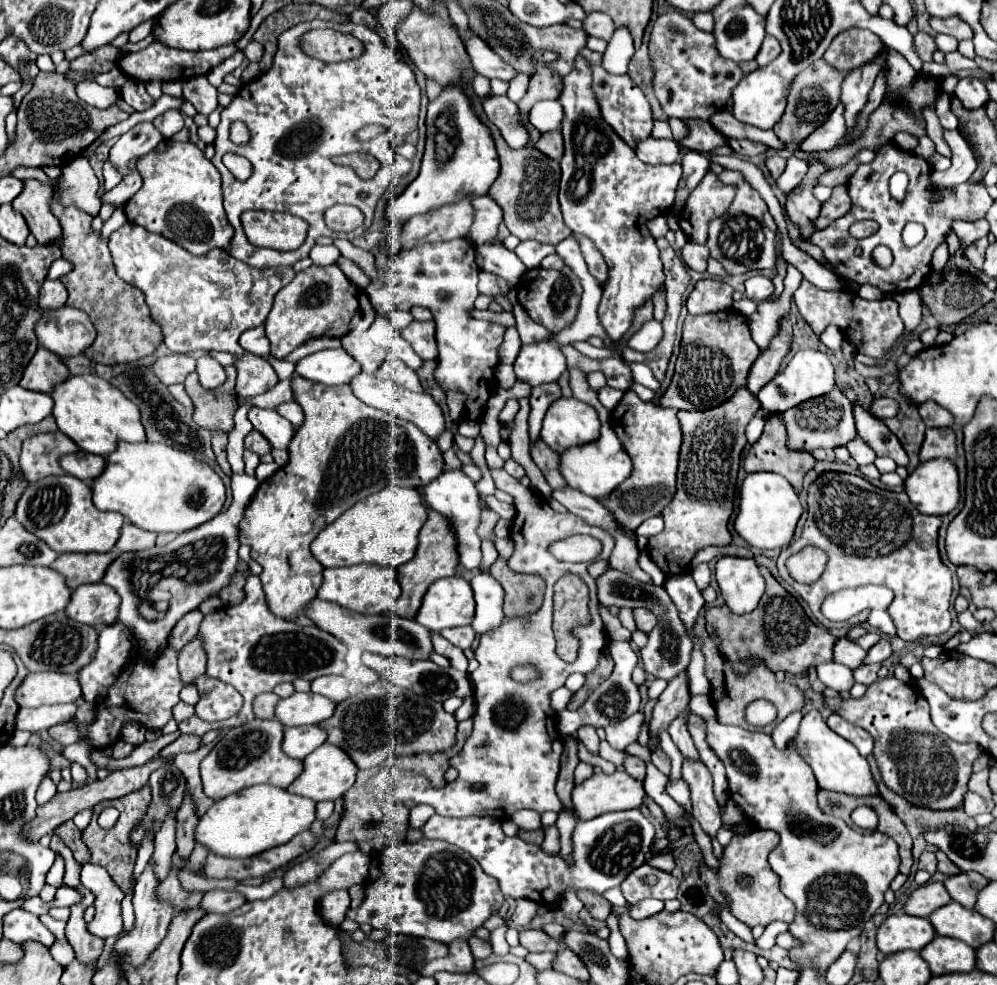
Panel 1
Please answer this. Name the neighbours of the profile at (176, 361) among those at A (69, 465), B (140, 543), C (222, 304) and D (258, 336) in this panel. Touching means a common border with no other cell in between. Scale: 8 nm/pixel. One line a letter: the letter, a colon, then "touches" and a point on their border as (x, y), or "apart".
A: apart
B: apart
C: touches (182, 353)
D: apart

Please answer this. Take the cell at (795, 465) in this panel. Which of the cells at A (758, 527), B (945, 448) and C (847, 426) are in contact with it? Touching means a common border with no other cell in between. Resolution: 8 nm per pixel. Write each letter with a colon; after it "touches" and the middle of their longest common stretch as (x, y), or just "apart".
A: touches (778, 474)
B: apart
C: touches (787, 437)

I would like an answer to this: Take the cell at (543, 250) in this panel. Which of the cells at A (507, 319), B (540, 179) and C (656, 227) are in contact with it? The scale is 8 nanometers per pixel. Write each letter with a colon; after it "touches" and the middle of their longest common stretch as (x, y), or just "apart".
A: apart
B: touches (539, 242)
C: apart

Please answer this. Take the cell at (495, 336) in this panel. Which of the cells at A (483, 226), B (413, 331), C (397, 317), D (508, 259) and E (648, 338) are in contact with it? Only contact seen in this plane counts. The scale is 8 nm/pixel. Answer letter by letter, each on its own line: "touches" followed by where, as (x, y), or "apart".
A: touches (469, 241)
B: touches (435, 339)
C: touches (399, 310)
D: touches (476, 258)
E: apart

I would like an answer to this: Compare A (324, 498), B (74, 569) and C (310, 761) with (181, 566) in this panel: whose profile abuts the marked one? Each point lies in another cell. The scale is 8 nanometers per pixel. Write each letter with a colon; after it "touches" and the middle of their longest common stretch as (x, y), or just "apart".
A: touches (244, 511)
B: touches (108, 567)
C: apart

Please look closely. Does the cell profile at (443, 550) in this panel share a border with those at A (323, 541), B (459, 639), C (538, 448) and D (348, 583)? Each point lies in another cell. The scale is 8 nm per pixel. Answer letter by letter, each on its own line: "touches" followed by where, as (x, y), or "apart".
A: touches (417, 539)
B: apart
C: apart
D: touches (400, 589)

